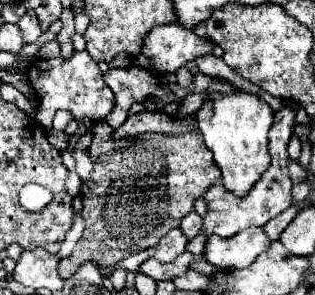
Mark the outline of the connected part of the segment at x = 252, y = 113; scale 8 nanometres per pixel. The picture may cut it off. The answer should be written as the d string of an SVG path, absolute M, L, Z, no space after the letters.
M234 90L234 94L208 92L208 102L196 112L206 148L214 154L214 162L222 170L222 184L236 196L248 194L270 166L268 132L274 120L274 110L256 94Z

